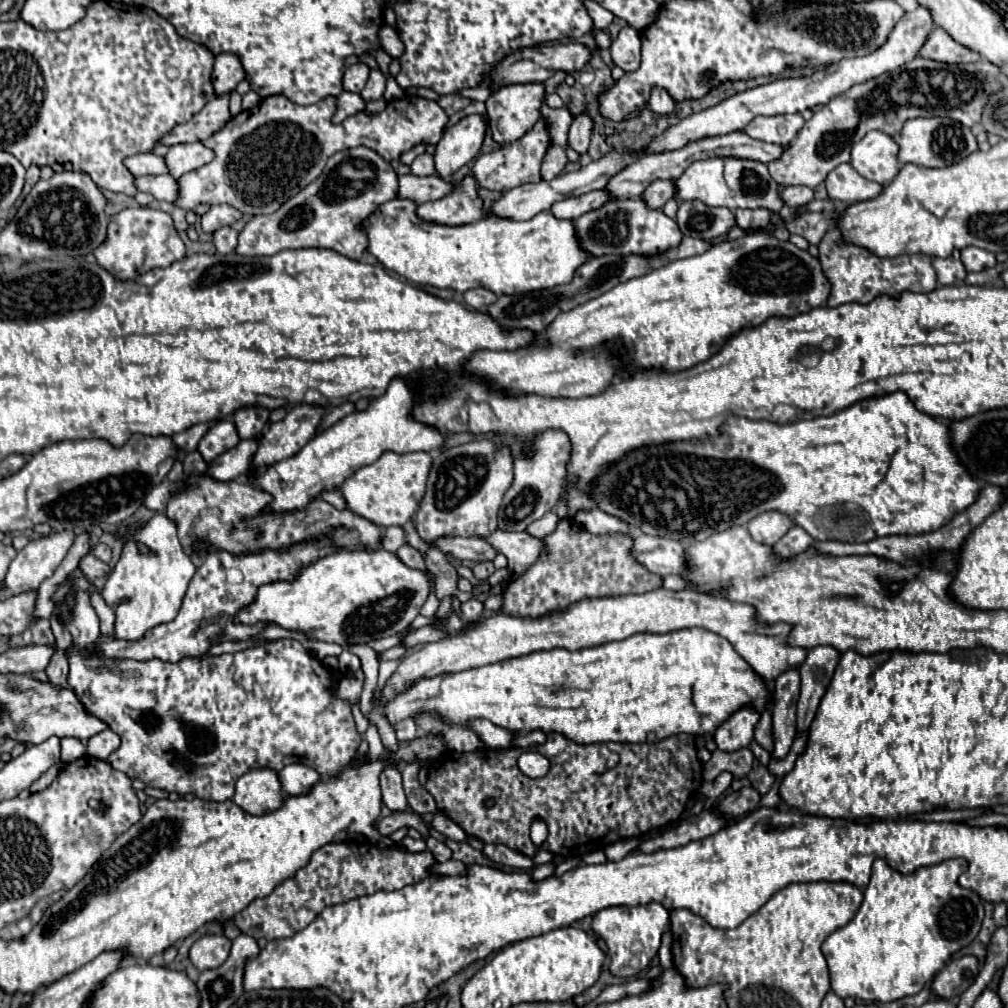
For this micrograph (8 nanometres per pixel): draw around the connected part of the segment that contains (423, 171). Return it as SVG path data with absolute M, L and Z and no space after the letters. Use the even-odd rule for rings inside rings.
M429 153L419 155L419 157L411 163L411 173L413 173L413 175L433 175L433 173L435 173L435 167L433 167L431 155L429 155Z

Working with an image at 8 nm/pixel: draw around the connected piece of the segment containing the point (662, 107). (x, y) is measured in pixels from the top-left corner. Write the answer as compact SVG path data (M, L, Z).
M653 87L651 97L649 97L649 105L651 105L651 111L655 111L655 113L671 113L675 107L675 101L667 93L667 89Z

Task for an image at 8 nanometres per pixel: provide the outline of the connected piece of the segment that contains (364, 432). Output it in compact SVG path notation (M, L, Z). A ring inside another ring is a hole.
M393 379L387 391L373 399L363 413L351 413L337 425L329 427L321 435L315 435L297 455L283 459L259 477L249 477L249 481L271 493L271 509L277 513L303 509L311 499L319 495L321 489L337 489L355 469L373 463L381 451L411 453L411 451L431 451L441 447L441 435L411 417L411 405L415 399L413 385L403 379Z

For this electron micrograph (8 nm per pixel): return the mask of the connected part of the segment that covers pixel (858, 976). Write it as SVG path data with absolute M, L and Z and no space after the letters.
M883 859L875 861L873 875L863 891L865 899L859 911L845 927L833 931L821 947L829 963L831 989L843 999L853 997L879 1003L889 1003L897 1001L899 997L919 993L919 989L923 989L923 985L929 983L959 949L967 947L977 937L985 917L983 899L975 891L957 883L965 869L965 859L951 859L933 867L923 867L911 875L901 875L893 871Z

